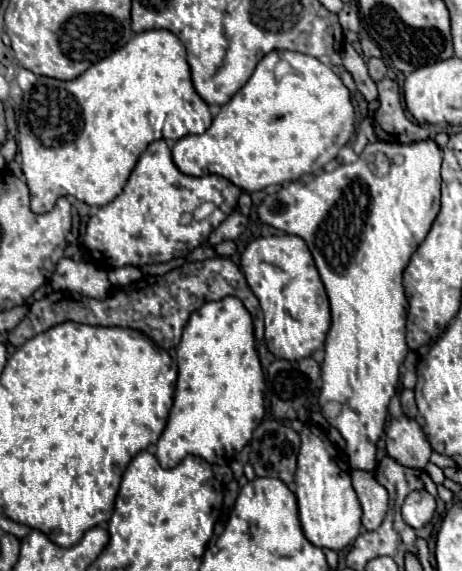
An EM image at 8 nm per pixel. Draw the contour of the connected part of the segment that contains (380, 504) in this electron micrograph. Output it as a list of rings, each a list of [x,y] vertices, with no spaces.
[[[352,470],[352,486],[360,498],[362,504],[362,526],[364,530],[376,530],[384,514],[388,510],[388,492],[378,480],[374,478],[372,472],[366,470]]]

